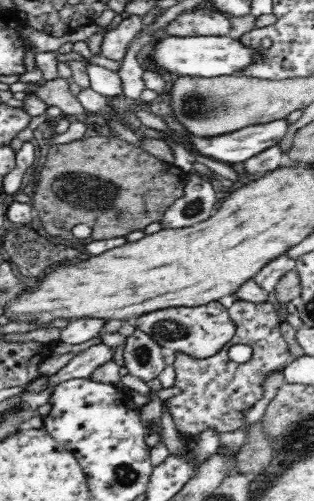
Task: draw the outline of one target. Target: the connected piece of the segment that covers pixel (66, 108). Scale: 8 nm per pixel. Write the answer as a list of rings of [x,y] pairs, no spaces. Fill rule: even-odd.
[[[56,78],[47,81],[43,86],[34,91],[34,96],[49,106],[55,106],[65,115],[87,115],[79,99],[69,91],[72,80]]]

